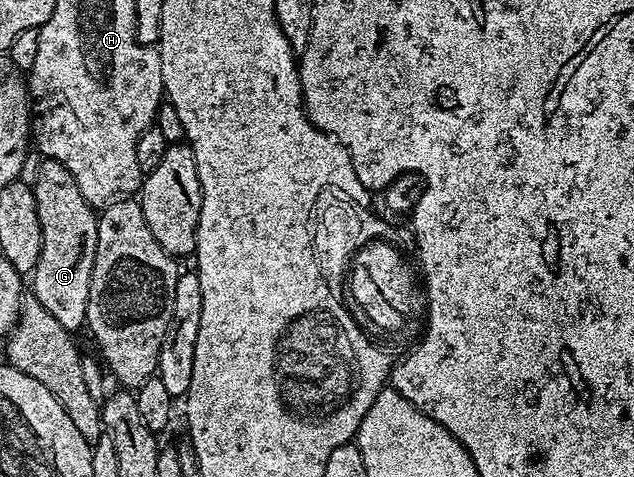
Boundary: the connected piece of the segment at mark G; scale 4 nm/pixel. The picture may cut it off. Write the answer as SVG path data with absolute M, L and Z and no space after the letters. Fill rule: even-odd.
M51 158L39 161L38 171L32 177L36 212L40 216L42 247L34 278L33 298L48 310L66 330L77 332L86 326L88 288L92 284L92 268L96 256L98 214L95 207L84 200L72 172Z

